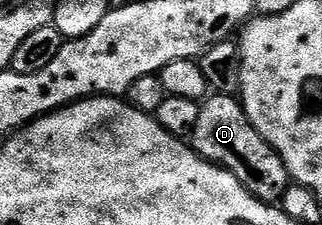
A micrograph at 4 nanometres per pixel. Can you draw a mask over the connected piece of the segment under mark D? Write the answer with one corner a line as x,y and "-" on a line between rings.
210,95
201,102
200,119
196,119
196,127
192,134
192,148
214,165
221,165
252,195
262,201
281,202
284,191
292,183
290,173
284,167
284,159
271,145
252,127
248,115
242,109
242,102
234,95

